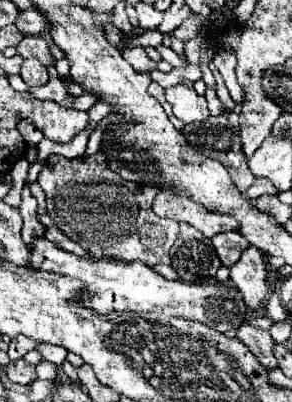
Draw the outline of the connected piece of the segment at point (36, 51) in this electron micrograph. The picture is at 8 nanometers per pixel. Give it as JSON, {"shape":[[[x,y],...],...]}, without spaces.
{"shape":[[[24,37],[16,49],[20,57],[38,57],[44,65],[50,65],[54,61],[48,49],[48,41],[42,37]]]}

